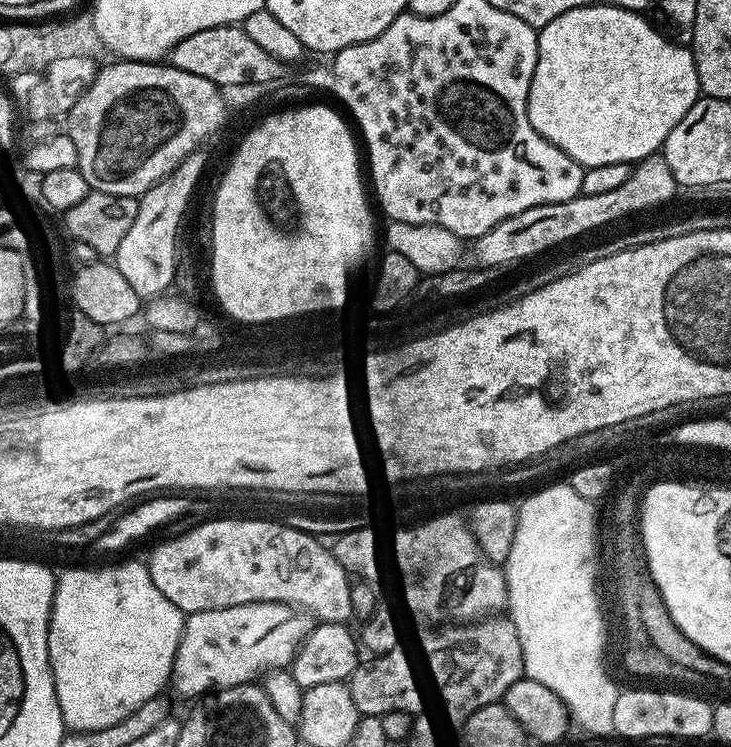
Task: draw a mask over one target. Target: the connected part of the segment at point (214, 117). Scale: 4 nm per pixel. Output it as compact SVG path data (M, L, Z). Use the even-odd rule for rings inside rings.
M123 58L115 61L117 64L108 64L99 69L94 82L78 98L71 112L66 117L68 123L67 131L70 133L74 146L77 147L78 169L85 176L89 189L97 192L105 192L108 195L131 196L139 198L144 192L150 190L159 180L166 178L174 169L183 162L192 151L201 147L207 136L212 136L224 124L224 110L226 103L222 88L206 78L198 77L196 74L188 73L186 70L173 68L168 62L145 62L143 60L125 60Z

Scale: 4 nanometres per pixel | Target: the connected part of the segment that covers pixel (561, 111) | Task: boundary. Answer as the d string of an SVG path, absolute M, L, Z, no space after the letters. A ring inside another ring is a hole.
M589 2L585 8L566 10L566 14L554 18L554 22L550 22L545 28L539 29L536 38L538 62L534 66L534 74L528 91L528 117L534 130L538 130L538 134L542 138L546 138L551 144L558 146L566 154L570 154L570 158L574 158L574 162L583 164L585 168L610 166L610 162L622 162L631 165L633 162L639 162L648 156L657 155L663 149L670 130L674 130L674 126L678 126L678 122L682 122L686 110L690 110L690 106L694 106L694 102L701 99L702 93L696 73L696 59L693 58L691 51L683 44L676 44L673 40L667 40L656 29L655 24L649 22L645 17L644 21L640 16L643 15L639 11L630 8L616 8L610 2L604 2L604 4Z

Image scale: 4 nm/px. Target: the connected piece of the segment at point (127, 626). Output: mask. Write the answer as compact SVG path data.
M136 560L109 568L68 568L56 577L52 617L48 623L48 661L65 729L98 731L122 722L144 702L166 688L175 650L183 632L185 613L154 586L147 567Z

